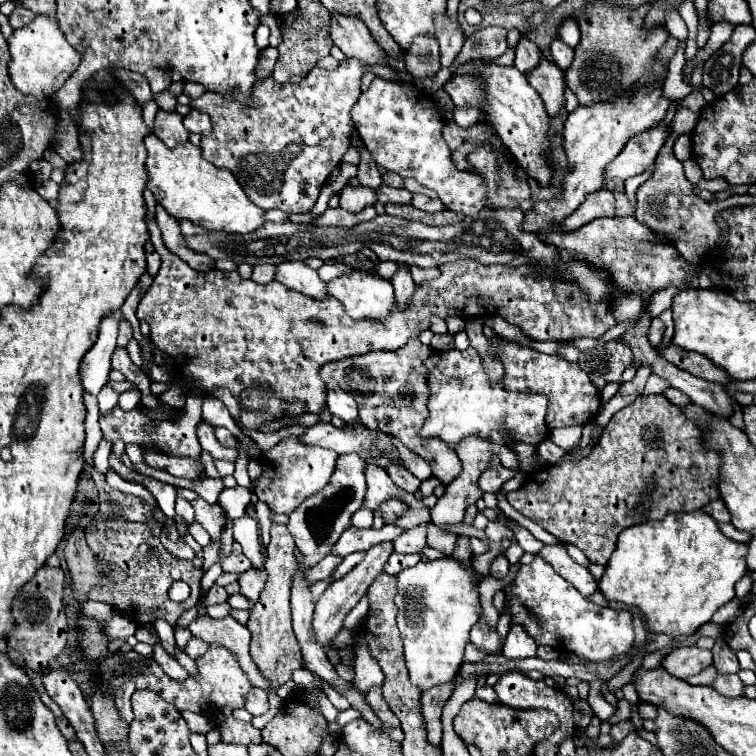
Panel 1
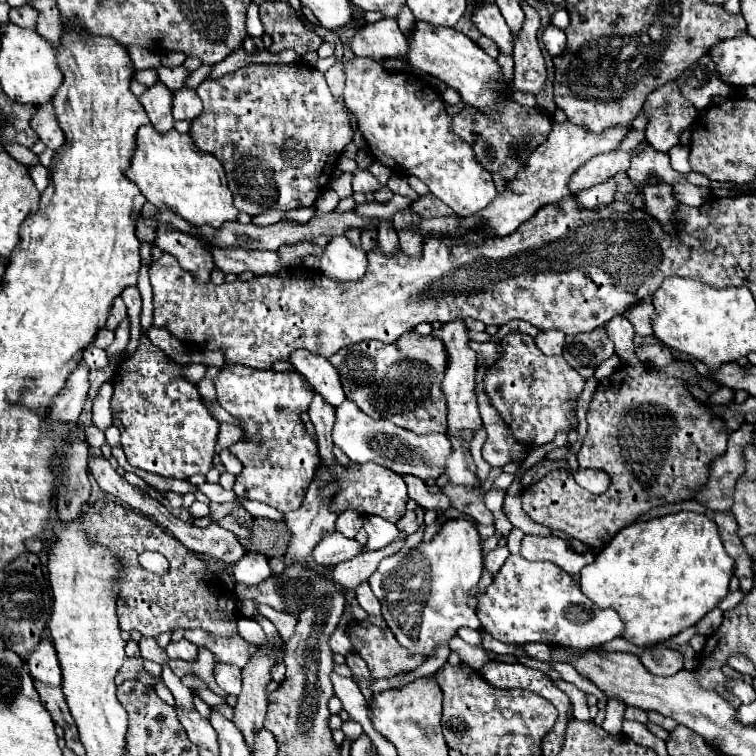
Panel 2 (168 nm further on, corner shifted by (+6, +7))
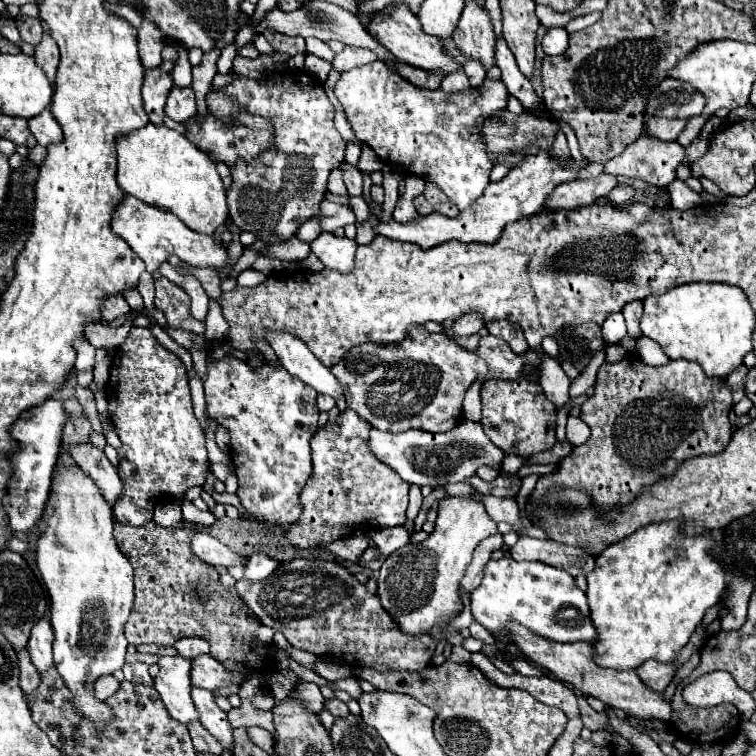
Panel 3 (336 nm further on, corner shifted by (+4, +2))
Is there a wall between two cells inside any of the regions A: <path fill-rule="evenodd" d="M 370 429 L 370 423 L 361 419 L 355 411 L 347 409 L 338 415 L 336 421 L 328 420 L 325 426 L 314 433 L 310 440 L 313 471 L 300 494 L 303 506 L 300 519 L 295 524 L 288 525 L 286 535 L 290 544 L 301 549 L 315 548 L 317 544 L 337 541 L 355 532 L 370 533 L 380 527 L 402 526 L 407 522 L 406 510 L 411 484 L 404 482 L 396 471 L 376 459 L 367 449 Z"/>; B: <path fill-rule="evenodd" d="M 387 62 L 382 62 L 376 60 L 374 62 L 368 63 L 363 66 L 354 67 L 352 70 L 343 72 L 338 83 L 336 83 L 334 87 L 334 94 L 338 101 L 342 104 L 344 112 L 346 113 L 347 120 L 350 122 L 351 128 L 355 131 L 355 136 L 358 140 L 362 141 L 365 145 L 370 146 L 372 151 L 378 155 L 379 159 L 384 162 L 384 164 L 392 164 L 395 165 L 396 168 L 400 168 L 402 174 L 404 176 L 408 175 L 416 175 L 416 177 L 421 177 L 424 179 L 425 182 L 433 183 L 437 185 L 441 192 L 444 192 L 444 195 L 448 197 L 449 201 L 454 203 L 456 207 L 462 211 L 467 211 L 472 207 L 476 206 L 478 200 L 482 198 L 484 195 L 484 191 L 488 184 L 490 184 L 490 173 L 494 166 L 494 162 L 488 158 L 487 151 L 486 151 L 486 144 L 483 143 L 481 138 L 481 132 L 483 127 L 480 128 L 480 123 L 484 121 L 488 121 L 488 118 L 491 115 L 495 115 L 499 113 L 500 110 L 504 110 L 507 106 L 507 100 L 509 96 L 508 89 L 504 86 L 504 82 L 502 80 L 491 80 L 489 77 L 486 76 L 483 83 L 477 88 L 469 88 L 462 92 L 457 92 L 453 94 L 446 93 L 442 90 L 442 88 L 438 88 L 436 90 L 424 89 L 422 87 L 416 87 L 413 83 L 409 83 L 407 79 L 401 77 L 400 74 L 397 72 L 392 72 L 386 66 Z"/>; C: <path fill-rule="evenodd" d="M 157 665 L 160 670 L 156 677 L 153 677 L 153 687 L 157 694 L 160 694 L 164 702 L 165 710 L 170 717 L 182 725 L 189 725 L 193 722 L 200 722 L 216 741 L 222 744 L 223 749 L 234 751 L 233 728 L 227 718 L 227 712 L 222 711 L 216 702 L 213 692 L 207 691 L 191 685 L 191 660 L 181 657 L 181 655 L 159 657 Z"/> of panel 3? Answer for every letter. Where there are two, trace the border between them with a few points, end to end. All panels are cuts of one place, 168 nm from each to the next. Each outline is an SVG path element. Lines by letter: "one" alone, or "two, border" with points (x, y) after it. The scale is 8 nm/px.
A: one
B: one
C: two, border (193, 686), (190, 689), (191, 701), (200, 721)

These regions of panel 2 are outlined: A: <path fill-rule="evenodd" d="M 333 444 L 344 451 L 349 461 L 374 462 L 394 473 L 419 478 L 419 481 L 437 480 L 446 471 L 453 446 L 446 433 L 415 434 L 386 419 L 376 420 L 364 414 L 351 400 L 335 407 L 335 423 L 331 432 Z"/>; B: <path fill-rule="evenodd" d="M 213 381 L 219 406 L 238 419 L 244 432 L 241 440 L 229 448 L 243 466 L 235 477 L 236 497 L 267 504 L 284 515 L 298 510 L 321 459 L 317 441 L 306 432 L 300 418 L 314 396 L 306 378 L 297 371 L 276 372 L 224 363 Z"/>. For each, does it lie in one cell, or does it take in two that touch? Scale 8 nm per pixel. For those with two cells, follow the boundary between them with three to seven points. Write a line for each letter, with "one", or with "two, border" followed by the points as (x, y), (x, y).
A: one
B: one

